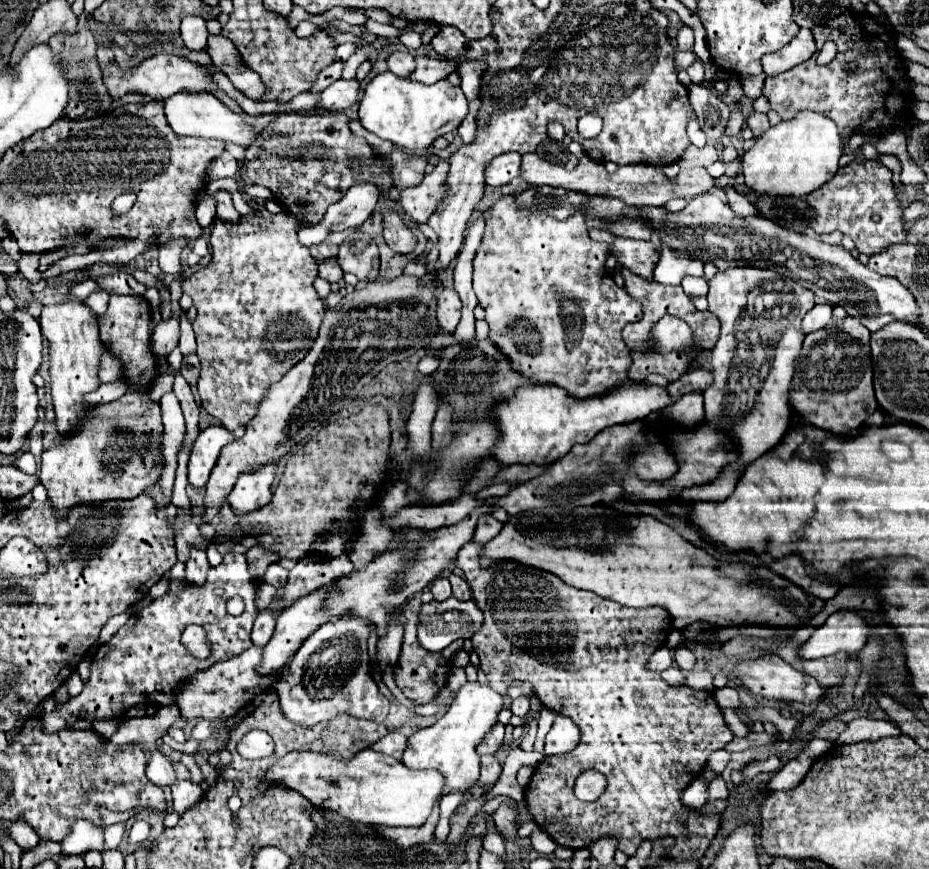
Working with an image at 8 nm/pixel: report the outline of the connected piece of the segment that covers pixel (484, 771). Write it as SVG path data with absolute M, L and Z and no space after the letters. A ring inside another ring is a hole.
M483 755L481 757L481 777L475 785L471 785L471 789L475 787L487 787L487 785L493 785L501 775L501 765L497 761L495 755Z

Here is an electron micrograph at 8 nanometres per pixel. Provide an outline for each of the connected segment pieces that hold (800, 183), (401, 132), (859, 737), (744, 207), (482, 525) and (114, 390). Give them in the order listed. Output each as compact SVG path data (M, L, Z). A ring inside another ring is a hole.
M803 109L793 119L771 125L743 155L745 185L759 195L809 195L835 175L849 139L851 131L839 131L837 123L827 115Z
M391 71L377 73L365 87L359 103L359 123L373 131L377 137L391 141L393 145L415 151L429 147L437 137L455 131L467 115L467 99L461 87L441 79L433 85L415 83L411 79L397 77Z
M857 717L847 723L845 731L839 735L837 743L859 743L859 741L877 741L883 737L897 737L901 731L891 721L879 721L879 719L867 719Z
M733 187L726 188L726 194L729 200L729 205L731 209L737 213L737 215L757 215L759 211L743 197L743 195L737 193Z
M487 513L487 515L483 515L483 517L479 519L473 539L479 541L479 543L489 543L489 541L501 531L501 527L503 527L503 523L497 521L491 513Z
M115 381L115 383L105 383L101 385L99 389L91 391L85 395L85 401L95 405L95 403L109 403L109 401L115 401L119 399L123 393L125 393L125 383L123 381Z

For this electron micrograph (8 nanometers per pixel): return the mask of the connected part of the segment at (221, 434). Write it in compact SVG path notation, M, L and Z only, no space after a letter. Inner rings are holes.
M211 425L203 429L191 449L189 459L189 483L193 487L203 487L213 471L221 449L231 443L235 437L223 425Z

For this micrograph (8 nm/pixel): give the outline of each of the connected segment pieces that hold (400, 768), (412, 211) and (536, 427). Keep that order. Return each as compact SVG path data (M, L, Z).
M363 749L349 761L337 761L329 755L309 751L291 751L267 771L261 787L267 789L273 783L295 789L313 805L339 811L347 819L387 827L421 827L445 787L445 779L439 771L415 771L373 749Z
M439 159L435 171L429 173L417 187L401 191L397 205L403 209L403 213L411 217L411 221L427 223L429 215L435 211L437 203L445 195L443 183L447 179L447 171L449 171L447 159Z
M631 381L611 393L587 399L571 397L557 385L521 387L513 397L495 407L503 439L491 453L501 461L501 465L555 461L557 457L567 455L575 443L589 443L605 427L645 419L651 411L659 411L667 405L671 405L671 399L663 387Z

